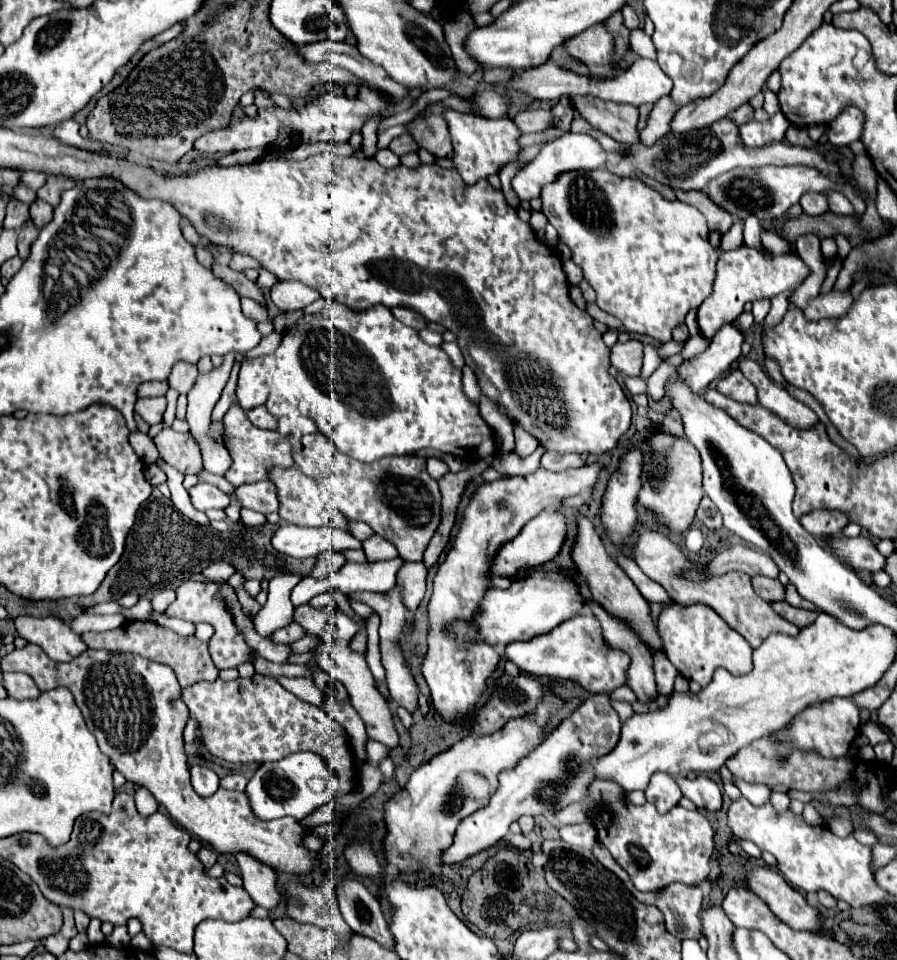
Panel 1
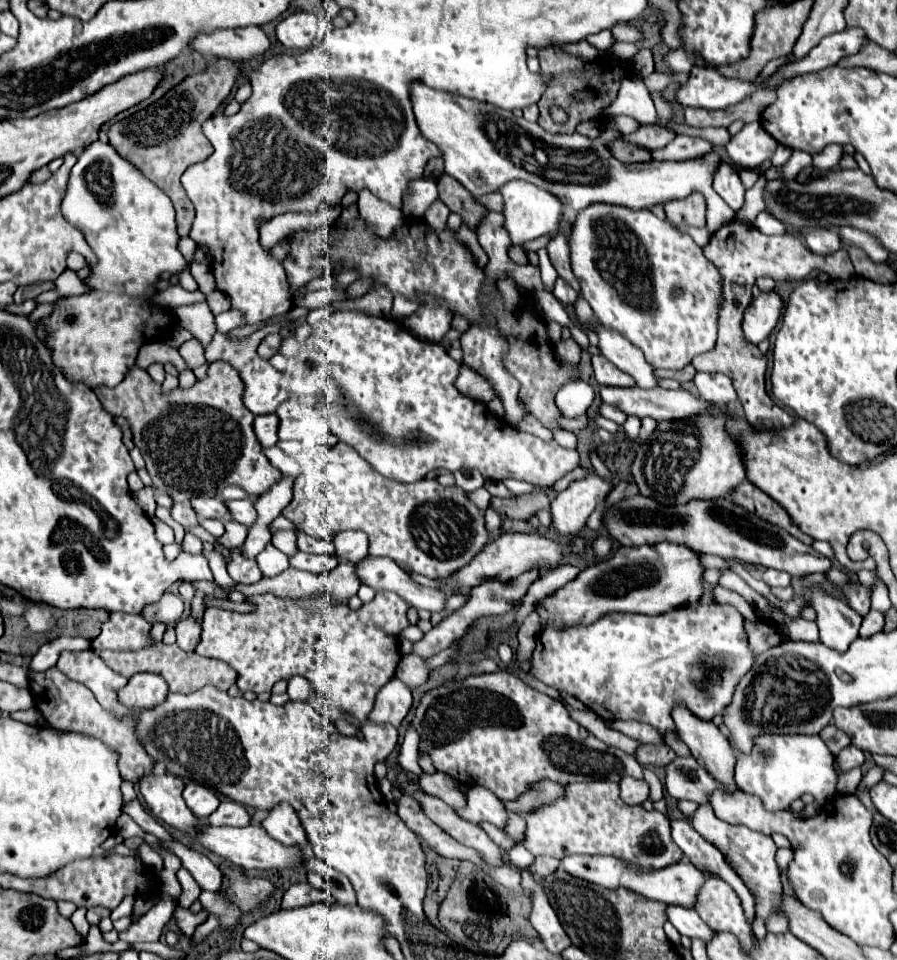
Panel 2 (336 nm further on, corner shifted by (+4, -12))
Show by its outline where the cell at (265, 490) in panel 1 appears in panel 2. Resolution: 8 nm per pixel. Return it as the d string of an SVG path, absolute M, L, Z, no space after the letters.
M194 498L192 500L194 510L198 514L198 518L216 518L216 520L224 520L230 516L230 510L226 506L226 502L222 498Z

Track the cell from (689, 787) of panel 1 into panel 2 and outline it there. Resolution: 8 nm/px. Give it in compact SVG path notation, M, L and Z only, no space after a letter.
M702 804L696 810L696 814L692 816L692 826L698 834L702 834L714 846L720 846L720 850L726 854L730 866L736 868L738 876L744 880L748 890L754 894L756 914L766 920L768 932L786 932L786 918L778 918L778 914L774 914L774 906L778 906L778 898L782 896L780 870L774 860L774 854L778 850L774 840L770 836L766 836L762 832L754 832L746 826L730 826L728 822L718 820L710 804Z

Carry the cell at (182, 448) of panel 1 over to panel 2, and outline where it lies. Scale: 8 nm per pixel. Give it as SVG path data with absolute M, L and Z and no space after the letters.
M212 362L208 366L208 376L198 380L190 390L172 390L170 394L162 394L160 384L156 384L146 370L134 366L128 378L124 378L114 388L98 388L96 396L102 408L114 416L124 416L130 422L134 444L142 450L146 460L146 470L152 476L154 488L174 498L174 502L186 502L196 496L212 496L220 494L228 484L240 486L252 498L268 492L276 482L282 480L282 472L272 466L272 462L264 456L264 448L260 446L256 434L252 432L254 414L250 414L242 406L242 380L238 372L228 362Z

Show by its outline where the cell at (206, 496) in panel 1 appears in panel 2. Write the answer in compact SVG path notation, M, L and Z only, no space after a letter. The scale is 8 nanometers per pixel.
M184 502L184 504L174 504L170 512L172 512L172 518L174 518L176 522L180 522L184 528L198 526L198 516L196 516L194 508L190 506L190 502Z

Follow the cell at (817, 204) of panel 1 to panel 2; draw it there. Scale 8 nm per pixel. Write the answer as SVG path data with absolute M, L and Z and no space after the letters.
M818 228L806 236L806 246L814 254L832 254L840 250L840 238L836 230L830 228Z

